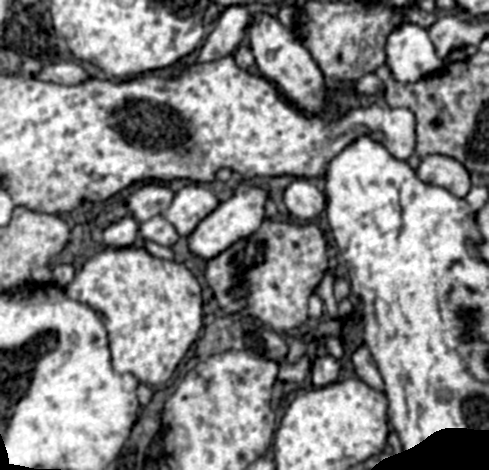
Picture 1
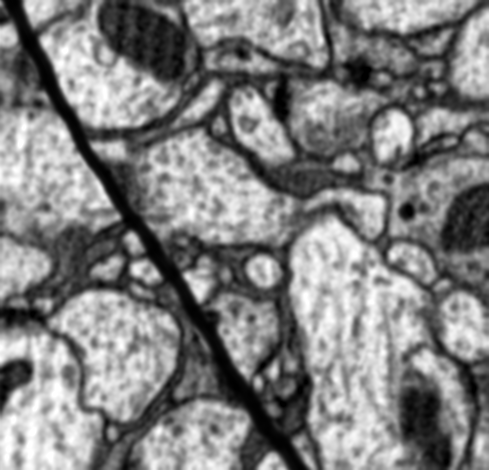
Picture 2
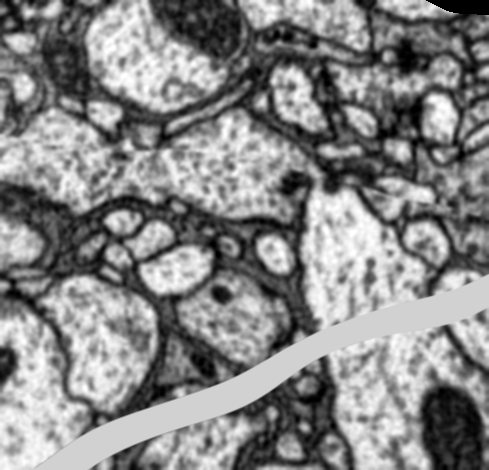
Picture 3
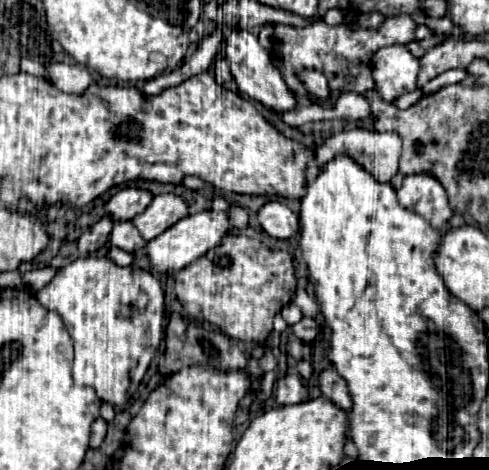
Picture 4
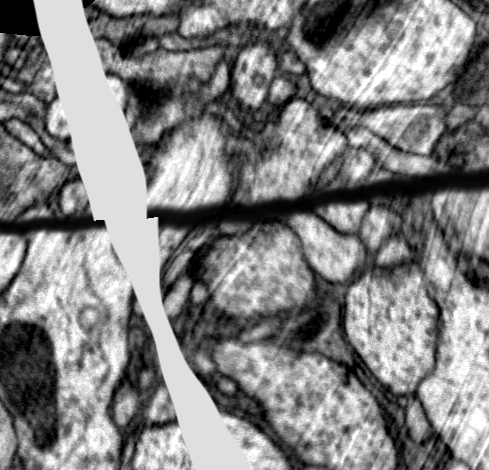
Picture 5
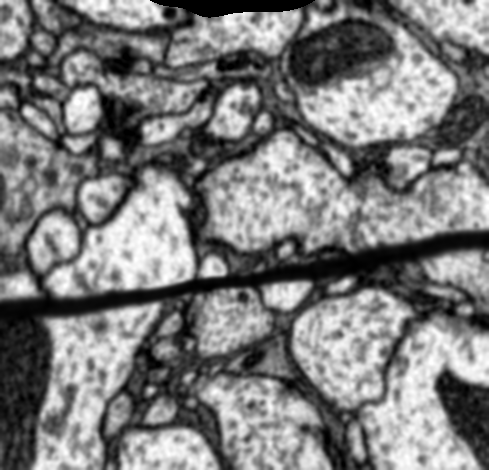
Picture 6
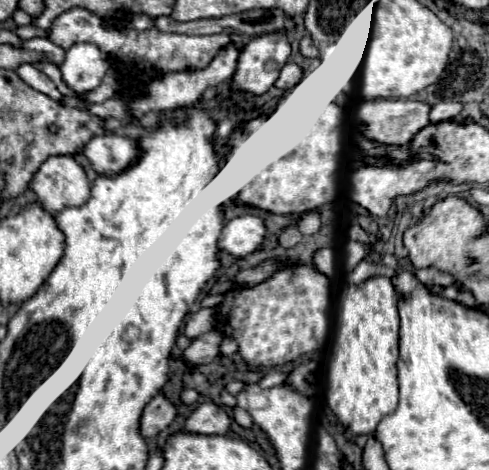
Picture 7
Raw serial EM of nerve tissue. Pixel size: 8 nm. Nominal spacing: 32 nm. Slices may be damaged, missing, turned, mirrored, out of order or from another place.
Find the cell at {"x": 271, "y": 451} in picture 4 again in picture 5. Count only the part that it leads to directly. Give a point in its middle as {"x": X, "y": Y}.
{"x": 178, "y": 468}

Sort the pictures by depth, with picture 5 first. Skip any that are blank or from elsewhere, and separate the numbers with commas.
5, 7, 6, 3, 4, 2, 1

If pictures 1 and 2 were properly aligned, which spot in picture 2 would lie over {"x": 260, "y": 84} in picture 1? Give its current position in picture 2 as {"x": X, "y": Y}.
{"x": 233, "y": 155}

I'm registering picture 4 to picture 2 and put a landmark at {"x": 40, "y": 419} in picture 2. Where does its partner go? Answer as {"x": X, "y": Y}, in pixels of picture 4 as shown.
{"x": 37, "y": 397}

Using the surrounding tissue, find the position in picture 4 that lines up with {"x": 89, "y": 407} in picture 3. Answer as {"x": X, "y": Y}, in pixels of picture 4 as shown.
{"x": 93, "y": 395}

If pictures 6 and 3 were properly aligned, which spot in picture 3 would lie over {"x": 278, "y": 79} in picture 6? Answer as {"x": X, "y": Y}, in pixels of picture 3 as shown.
{"x": 250, "y": 52}

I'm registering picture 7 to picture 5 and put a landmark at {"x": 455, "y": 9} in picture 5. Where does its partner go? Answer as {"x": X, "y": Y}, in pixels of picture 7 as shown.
{"x": 431, "y": 16}

